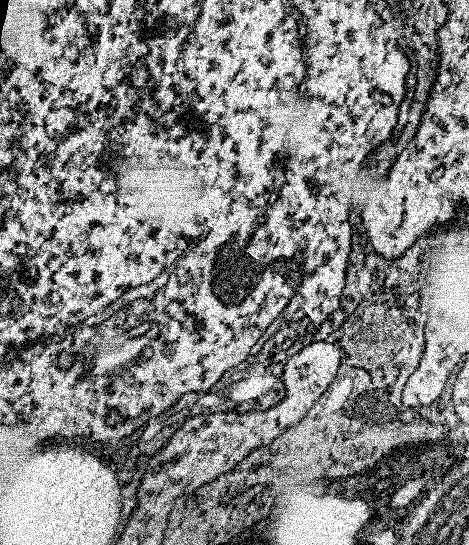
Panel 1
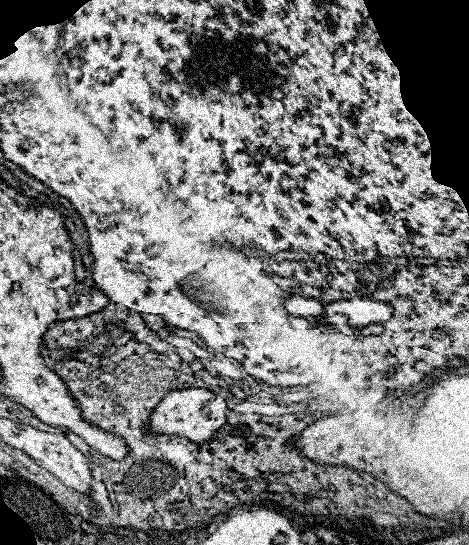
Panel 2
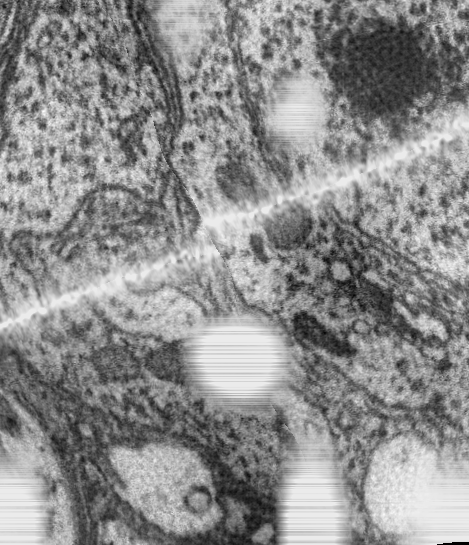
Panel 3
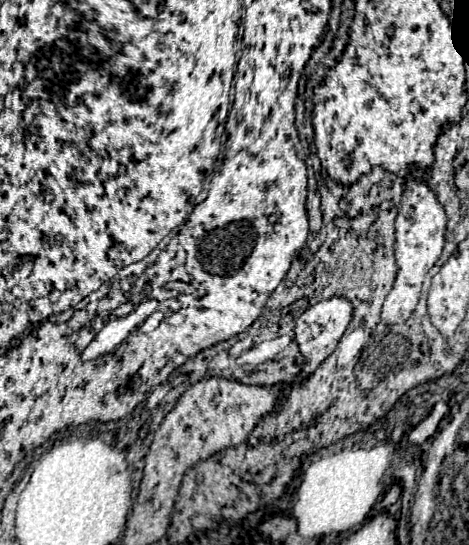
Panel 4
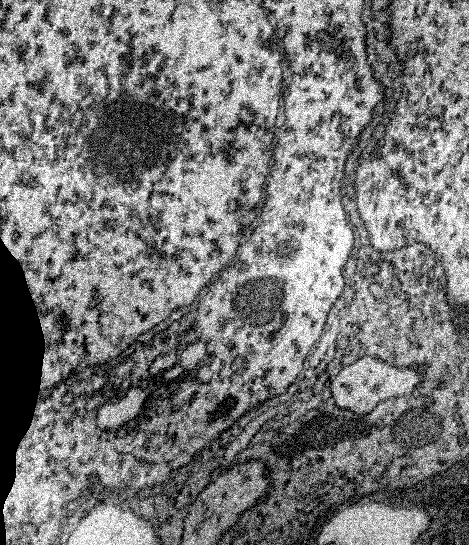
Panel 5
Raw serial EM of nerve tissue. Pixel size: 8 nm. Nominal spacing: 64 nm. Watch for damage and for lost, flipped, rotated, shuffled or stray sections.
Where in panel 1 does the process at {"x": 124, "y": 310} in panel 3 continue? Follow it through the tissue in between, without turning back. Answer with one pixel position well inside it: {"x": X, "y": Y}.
{"x": 206, "y": 446}

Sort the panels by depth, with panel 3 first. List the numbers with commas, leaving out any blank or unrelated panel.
3, 5, 2, 4, 1

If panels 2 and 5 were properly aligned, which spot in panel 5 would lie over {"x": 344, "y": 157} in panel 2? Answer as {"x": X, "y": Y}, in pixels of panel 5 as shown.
{"x": 68, "y": 263}

